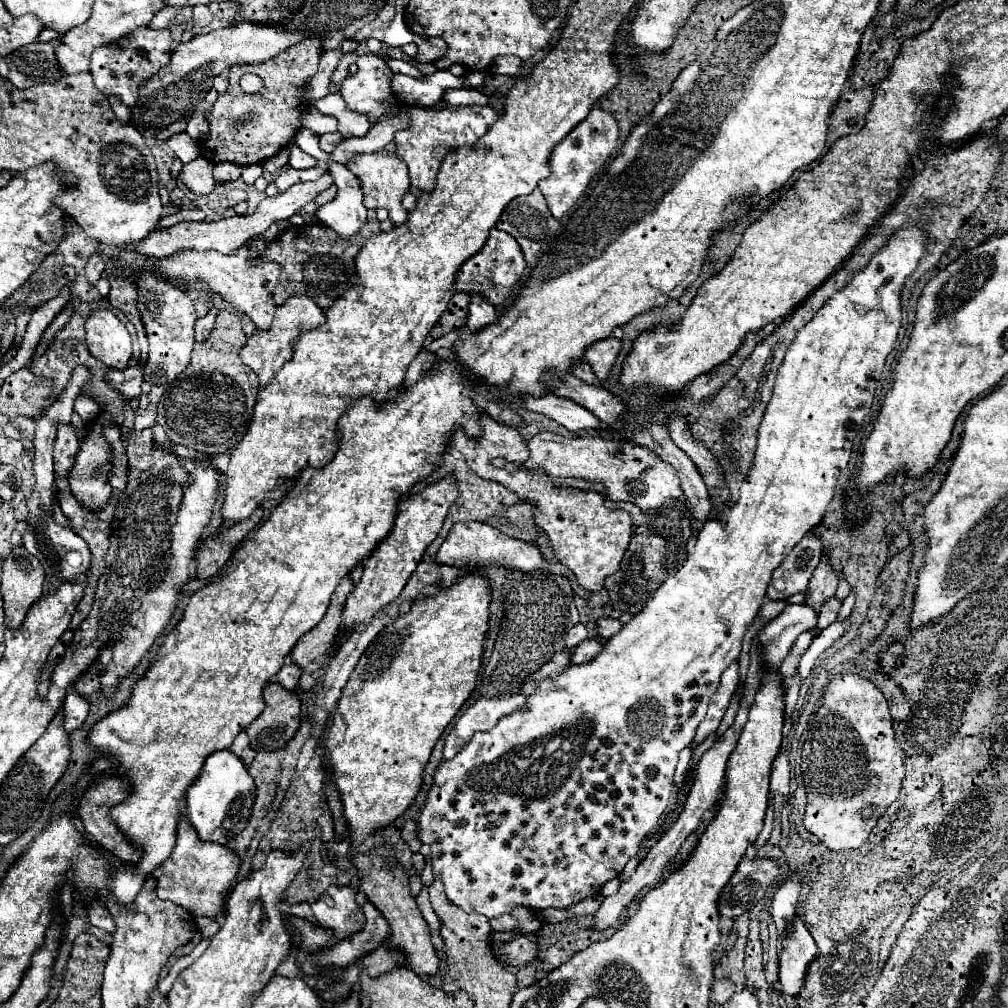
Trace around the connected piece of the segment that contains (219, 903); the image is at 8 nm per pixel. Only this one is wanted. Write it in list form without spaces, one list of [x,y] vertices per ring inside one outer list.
[[[181,819],[177,823],[177,843],[167,861],[163,861],[153,877],[157,879],[157,895],[161,899],[173,901],[189,909],[195,917],[207,917],[207,913],[219,913],[225,905],[229,885],[239,871],[241,861],[237,859],[233,849],[227,849],[217,843],[201,843],[195,829],[189,821]]]

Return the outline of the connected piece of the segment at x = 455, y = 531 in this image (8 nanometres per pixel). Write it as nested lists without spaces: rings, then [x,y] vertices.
[[[461,521],[457,525],[453,525],[453,529],[449,531],[449,537],[443,541],[441,549],[437,551],[437,563],[439,565],[451,565],[451,567],[465,567],[471,569],[473,565],[483,565],[485,561],[497,561],[503,563],[505,567],[509,567],[511,571],[523,571],[529,573],[533,569],[539,569],[545,559],[539,553],[539,549],[527,541],[521,539],[511,539],[503,533],[499,533],[497,529],[493,529],[487,523],[477,523],[477,521]]]

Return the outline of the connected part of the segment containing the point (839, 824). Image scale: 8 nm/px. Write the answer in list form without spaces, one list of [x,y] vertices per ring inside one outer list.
[[[835,675],[827,685],[823,705],[819,707],[815,721],[805,733],[805,743],[803,753],[807,753],[807,757],[803,757],[803,781],[807,789],[807,807],[803,825],[831,851],[861,847],[877,819],[899,797],[901,783],[905,779],[905,753],[893,737],[891,715],[883,693],[859,675]]]

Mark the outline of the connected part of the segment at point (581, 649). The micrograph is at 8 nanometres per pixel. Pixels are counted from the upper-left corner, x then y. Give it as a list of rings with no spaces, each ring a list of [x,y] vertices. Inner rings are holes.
[[[585,639],[571,651],[571,663],[587,663],[601,651],[599,639]]]

